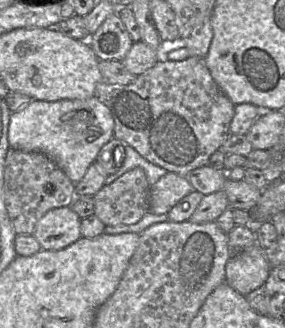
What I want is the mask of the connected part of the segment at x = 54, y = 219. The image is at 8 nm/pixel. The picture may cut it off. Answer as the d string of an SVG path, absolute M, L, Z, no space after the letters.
M71 207L54 208L38 220L33 236L42 250L61 250L82 237L81 220Z

